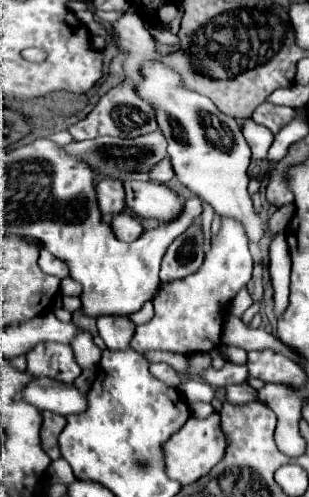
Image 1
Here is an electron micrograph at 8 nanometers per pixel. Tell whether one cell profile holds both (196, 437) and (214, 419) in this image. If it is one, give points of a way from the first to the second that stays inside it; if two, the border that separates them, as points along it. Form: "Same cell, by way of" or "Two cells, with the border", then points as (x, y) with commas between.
Same cell, by way of (197, 431)

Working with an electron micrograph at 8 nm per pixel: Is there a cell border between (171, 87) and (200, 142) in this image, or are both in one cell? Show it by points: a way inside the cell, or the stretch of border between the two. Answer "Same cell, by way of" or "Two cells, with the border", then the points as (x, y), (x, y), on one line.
Same cell, by way of (184, 115)

